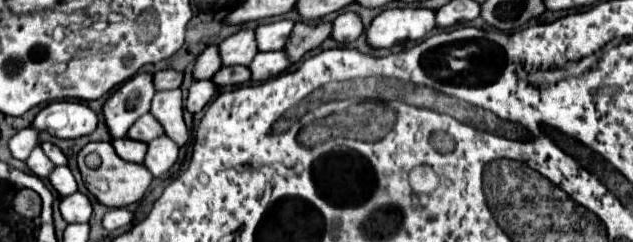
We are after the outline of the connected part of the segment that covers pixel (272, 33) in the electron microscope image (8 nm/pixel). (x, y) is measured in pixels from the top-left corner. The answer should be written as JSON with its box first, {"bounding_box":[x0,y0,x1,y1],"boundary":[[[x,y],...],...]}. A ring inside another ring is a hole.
{"bounding_box":[256,21,294,51],"boundary":[[[272,21],[272,23],[262,23],[256,27],[256,41],[260,51],[274,51],[282,49],[294,29],[294,21]]]}

